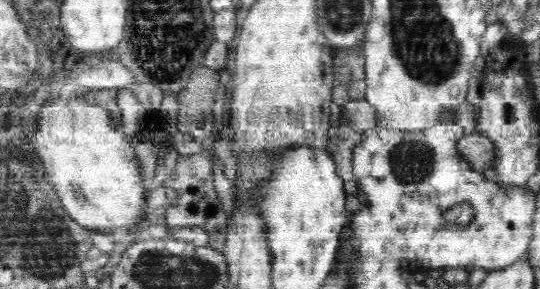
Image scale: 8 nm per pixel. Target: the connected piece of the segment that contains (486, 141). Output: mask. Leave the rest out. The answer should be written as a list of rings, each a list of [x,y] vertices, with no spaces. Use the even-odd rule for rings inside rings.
[[[479,131],[464,135],[457,144],[460,154],[463,154],[472,168],[484,171],[493,166],[495,157],[495,141],[490,136],[484,136]]]

